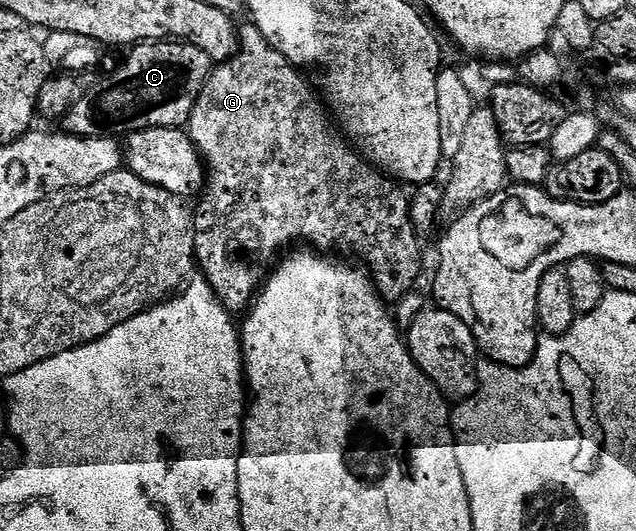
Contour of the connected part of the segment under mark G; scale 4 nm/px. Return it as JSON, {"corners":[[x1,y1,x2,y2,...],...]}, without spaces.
{"corners":[[254,23,246,24,238,26,238,53,230,57,228,61,216,64,212,68,207,81,203,85,201,95,193,107,191,118,185,126,185,132,190,137,191,142,195,144,195,148,199,150,199,156,203,158,203,164,207,172,205,188,198,198,198,201,200,200,199,206,194,206,192,214,194,219,195,261,202,278,209,283,220,303,227,308,228,313,239,315,254,302,267,272,285,251,283,249,289,246,295,238,299,239,305,233,308,233,313,240,320,241,323,245,332,245,335,251,342,251,345,247,345,229,351,229,353,233,359,233,359,237,361,237,365,253,362,253,358,260,365,266,375,292,387,303,401,300,419,281,419,245,421,245,421,238,415,234,415,228,411,222,411,202,408,194,403,194,399,190,402,188,390,176,384,175,378,168,368,164,338,132,335,134,331,130,332,122,329,120,328,110,324,108,316,94,316,98,311,94,312,86,309,84,308,78,296,69,285,55,281,55,281,51,277,51,267,42,265,35,261,35,261,31]]}

